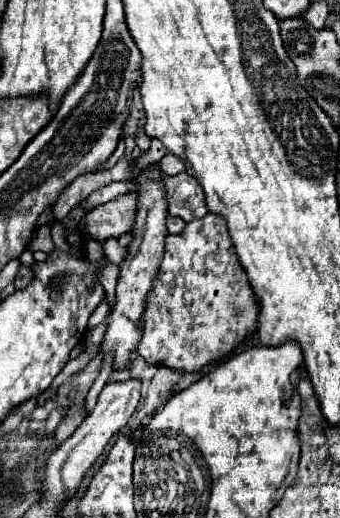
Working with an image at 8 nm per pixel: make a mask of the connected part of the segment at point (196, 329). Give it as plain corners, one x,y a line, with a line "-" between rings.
209,213
201,219
193,219
191,223
187,223
187,227
179,235
165,237
165,251
159,273
153,279
143,311
143,337
137,345
137,353
149,365
201,373
201,367
229,357
247,337
253,337
257,333
259,313
259,299
249,283
245,269
237,259
227,231
227,221
217,213

